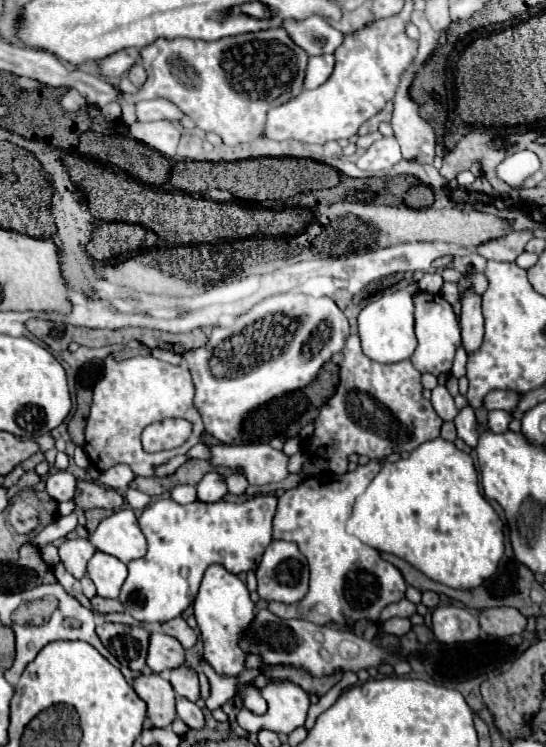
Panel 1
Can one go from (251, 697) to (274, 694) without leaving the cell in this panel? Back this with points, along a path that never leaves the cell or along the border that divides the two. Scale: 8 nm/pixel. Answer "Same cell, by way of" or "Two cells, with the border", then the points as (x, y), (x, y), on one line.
Two cells, with the border (243, 708), (250, 710), (250, 713), (254, 713), (254, 715), (266, 713), (268, 704), (264, 697), (262, 697), (261, 688)

